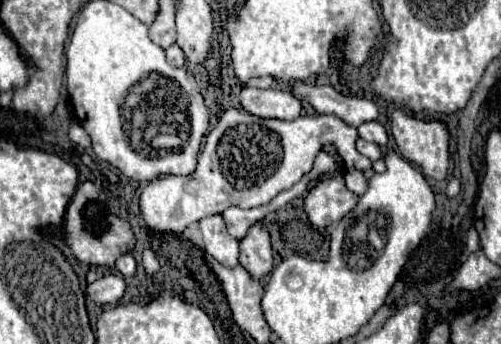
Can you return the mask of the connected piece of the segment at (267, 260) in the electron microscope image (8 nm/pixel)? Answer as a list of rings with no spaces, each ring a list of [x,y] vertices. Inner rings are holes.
[[[251,226],[247,236],[239,242],[241,266],[251,274],[251,278],[261,280],[271,272],[273,256],[271,256],[271,240],[265,226]]]

